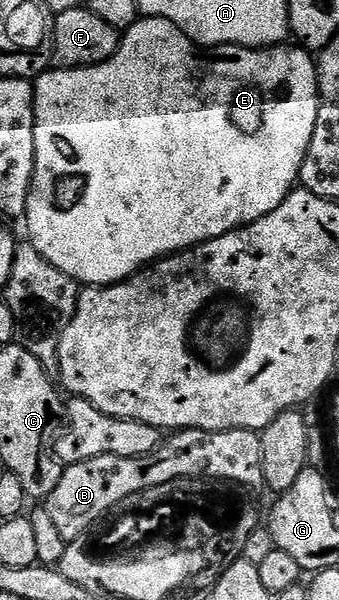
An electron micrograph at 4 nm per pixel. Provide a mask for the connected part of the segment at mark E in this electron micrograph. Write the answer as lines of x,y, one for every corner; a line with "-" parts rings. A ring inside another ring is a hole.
143,16
132,28
126,29
126,31
122,33
119,49
105,62
90,64
88,68
64,68
59,66
56,67
56,72
47,72
39,81
36,79
33,84
35,89
35,173
31,179
31,189
29,190
27,210
25,213
27,232
31,235
28,236
29,243
31,243
48,262
53,266
57,266
57,270
69,274
73,279
78,280
80,285
106,286
109,284
118,284
126,280
127,277
135,275
135,273
140,271
144,266
150,265
160,258
166,258
184,250
194,249
196,246
204,244
206,240
215,240
218,236
235,232
239,228
246,228
248,224
265,218
265,214
277,210
277,206
281,206
281,202
285,202
285,198
296,187
299,179
299,171
305,162
305,154
309,150
309,142
313,138
313,130
317,126
317,114
319,113
321,103
316,57
302,46
294,46
295,48
287,47
288,46
240,48
238,44
225,44
222,46
211,46
204,50
202,47
196,46
176,24
169,22
163,16

